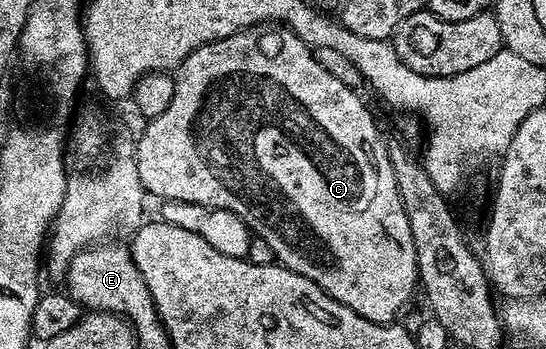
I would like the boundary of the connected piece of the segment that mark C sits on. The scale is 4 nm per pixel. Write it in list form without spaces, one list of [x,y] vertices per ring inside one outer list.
[[[253,27],[251,29],[240,29],[234,35],[223,37],[217,41],[206,43],[202,47],[198,47],[194,52],[187,57],[184,62],[175,70],[174,76],[176,82],[174,83],[174,99],[170,99],[170,107],[166,107],[166,111],[162,111],[162,115],[151,118],[147,122],[148,125],[144,129],[144,134],[138,137],[136,141],[136,166],[138,167],[138,179],[142,179],[142,187],[145,194],[160,197],[161,202],[166,201],[181,201],[182,203],[190,203],[191,205],[205,205],[207,209],[225,209],[234,215],[242,218],[245,225],[255,236],[266,239],[266,243],[270,243],[270,247],[274,247],[274,255],[277,262],[283,265],[285,269],[301,273],[306,279],[310,279],[314,283],[318,283],[318,287],[322,287],[322,291],[326,291],[326,295],[330,295],[334,299],[338,299],[338,303],[342,303],[346,307],[350,307],[350,311],[354,311],[358,315],[362,315],[362,319],[370,319],[379,325],[387,325],[395,322],[396,317],[408,305],[408,300],[412,297],[412,292],[417,292],[418,282],[420,279],[420,272],[418,271],[418,263],[416,262],[416,252],[414,251],[414,239],[410,231],[410,223],[406,219],[406,211],[402,207],[402,199],[398,195],[398,187],[394,179],[394,167],[390,163],[390,155],[388,154],[388,147],[386,144],[386,137],[380,134],[380,129],[376,126],[376,121],[372,118],[370,110],[364,106],[364,101],[359,96],[361,95],[357,90],[352,89],[341,80],[336,79],[322,67],[322,63],[316,58],[315,52],[306,44],[302,43],[302,39],[298,35],[292,33],[291,29],[287,27]]]

